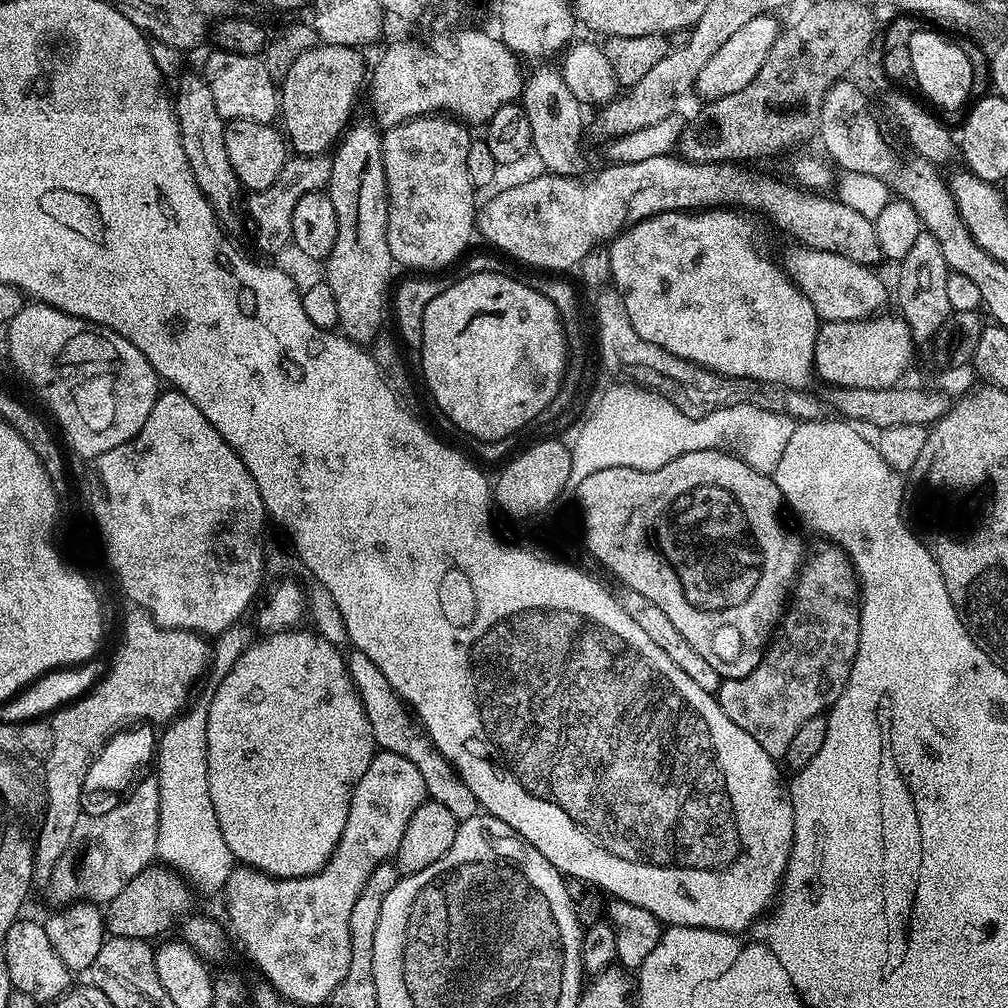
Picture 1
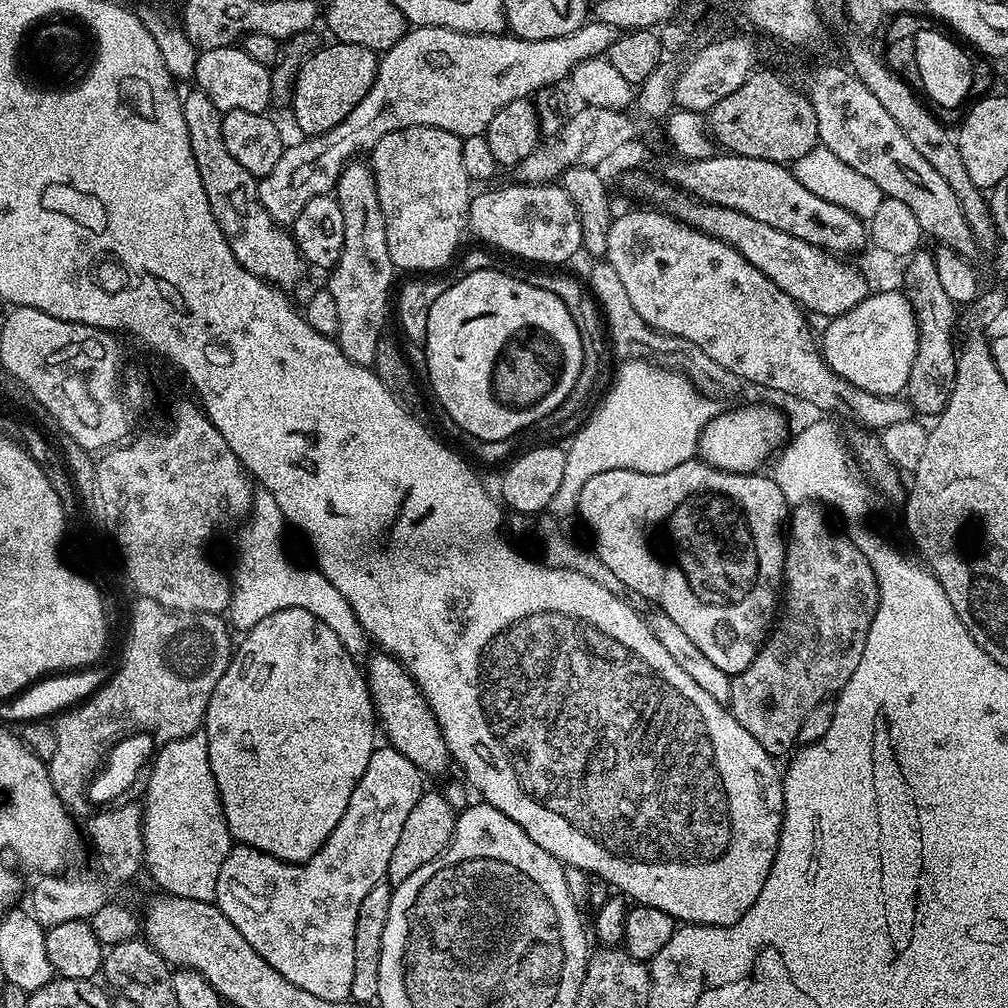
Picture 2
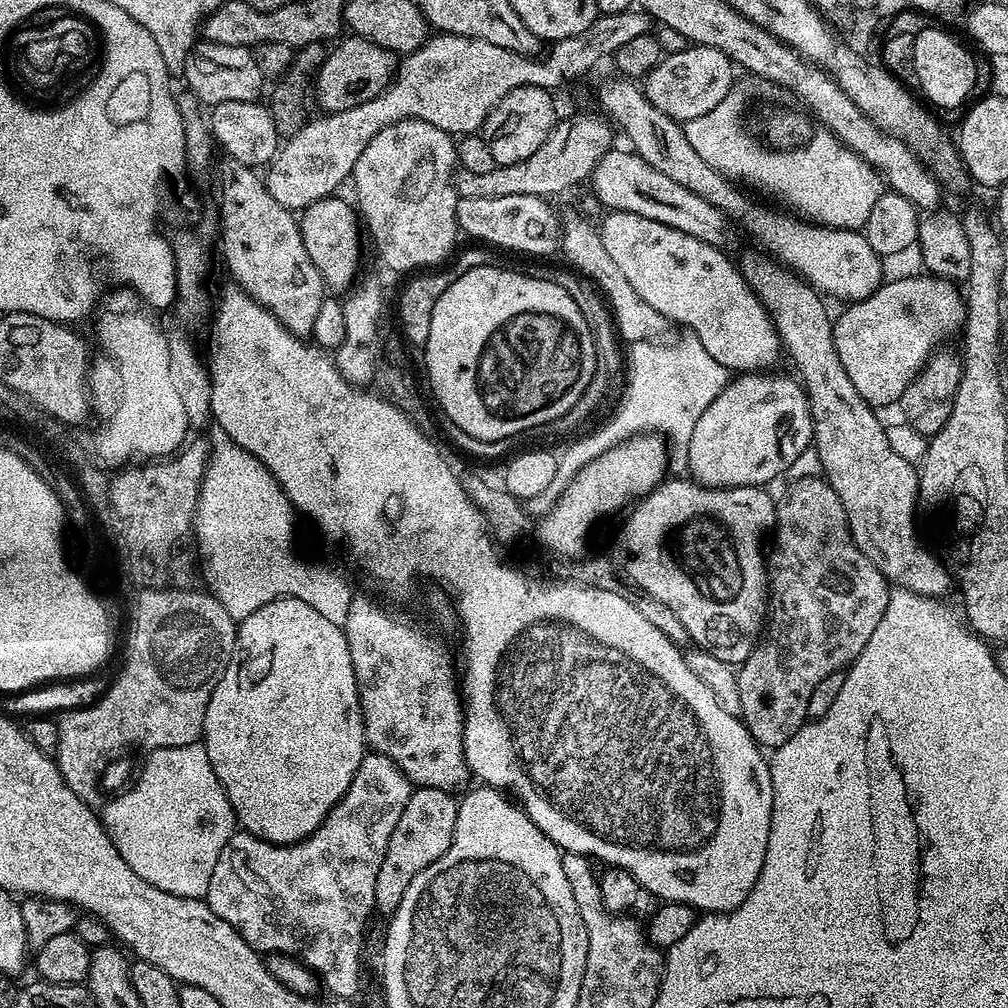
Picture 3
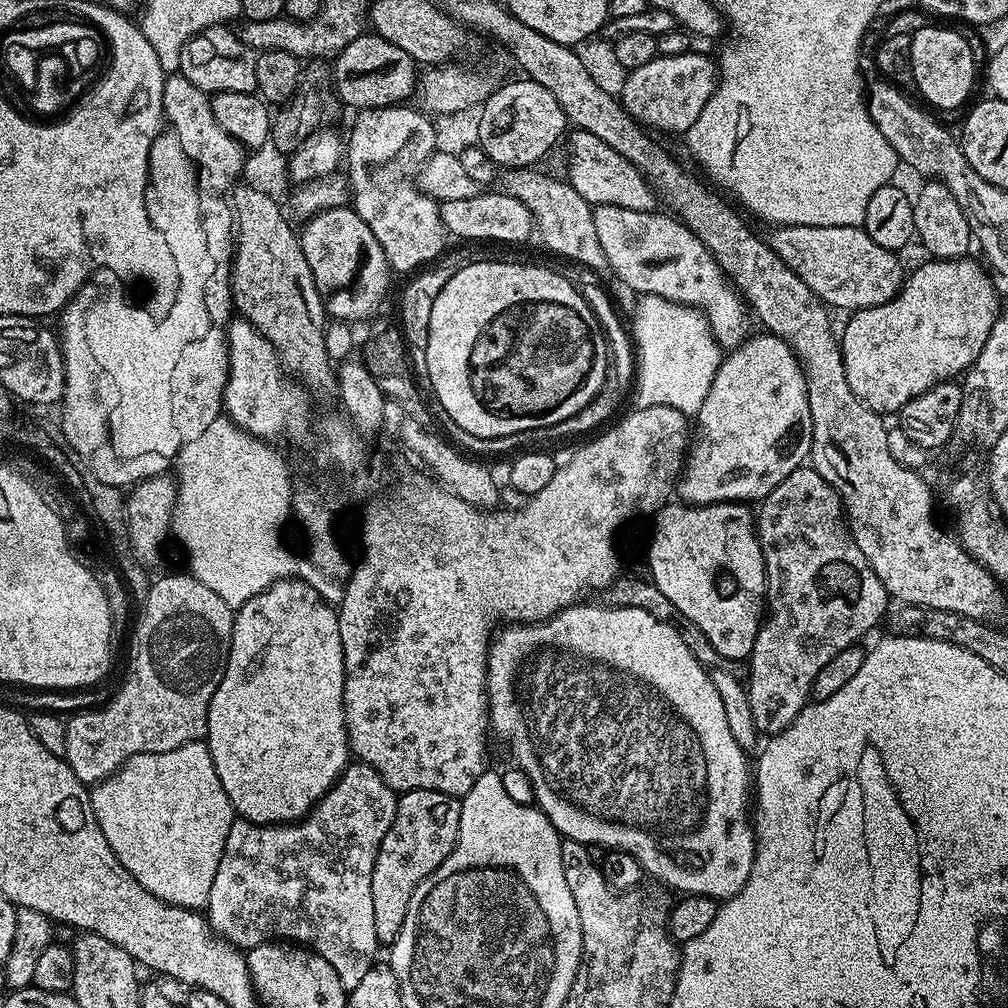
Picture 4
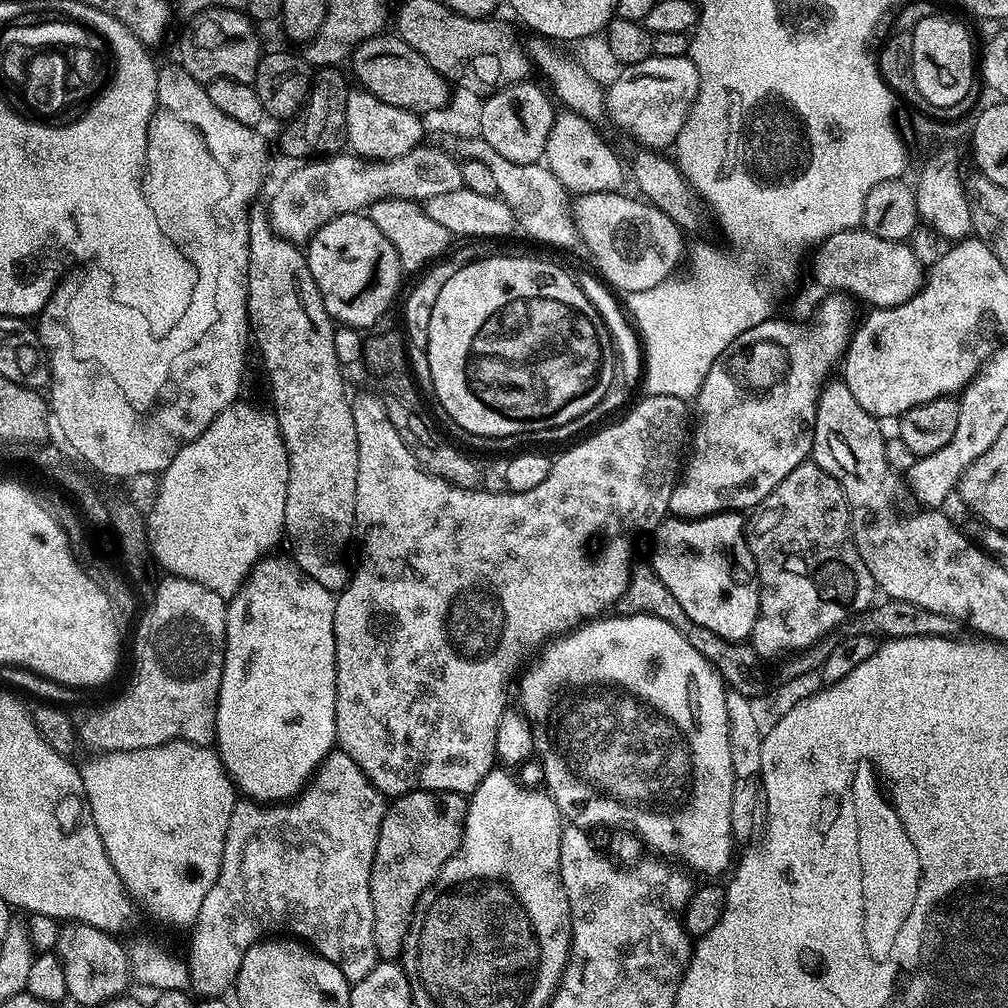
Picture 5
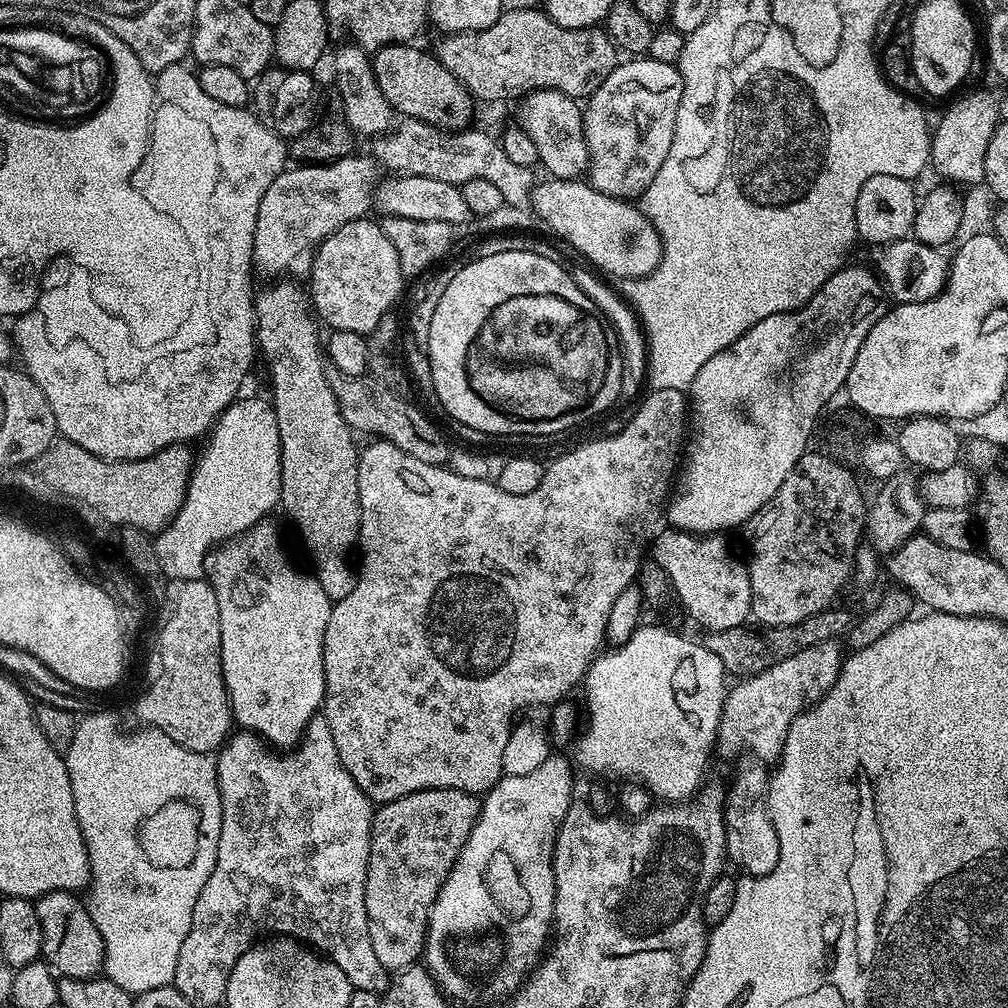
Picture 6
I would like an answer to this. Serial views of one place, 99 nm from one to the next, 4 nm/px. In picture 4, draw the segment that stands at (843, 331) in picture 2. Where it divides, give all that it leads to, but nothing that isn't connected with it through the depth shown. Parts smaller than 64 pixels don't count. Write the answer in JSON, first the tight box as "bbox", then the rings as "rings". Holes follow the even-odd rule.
{"bbox":[839,258,1002,414],"rings":[[[931,258],[920,269],[910,272],[894,299],[873,308],[861,308],[849,315],[852,317],[844,328],[844,336],[842,332],[839,337],[840,353],[850,390],[854,390],[867,408],[881,414],[899,413],[911,399],[924,391],[967,372],[978,354],[982,354],[982,346],[986,346],[986,338],[1000,314],[1002,301],[996,297],[996,288],[988,277],[989,269],[980,264],[975,264],[972,258]]]}

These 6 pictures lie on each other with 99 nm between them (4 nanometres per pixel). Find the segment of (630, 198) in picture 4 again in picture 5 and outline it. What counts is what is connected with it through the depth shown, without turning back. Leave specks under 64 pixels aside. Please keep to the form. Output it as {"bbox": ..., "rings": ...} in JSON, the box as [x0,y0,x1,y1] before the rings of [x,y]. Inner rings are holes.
{"bbox":[544,110,626,194],"rings":[[[560,110],[546,138],[544,160],[549,170],[562,182],[565,190],[572,194],[594,194],[595,192],[619,192],[625,186],[626,168],[620,165],[616,152],[600,137],[593,121],[582,118],[576,112]]]}

